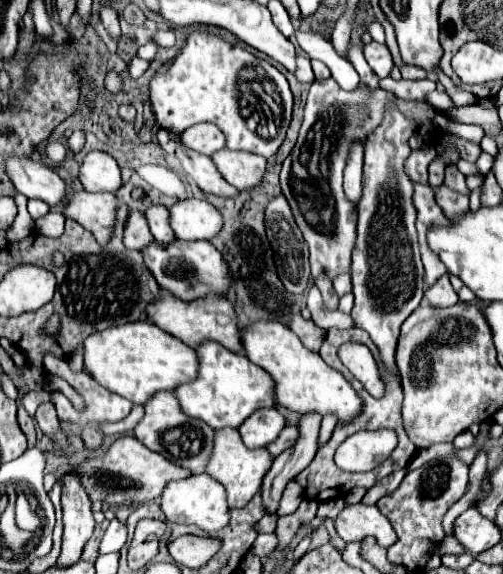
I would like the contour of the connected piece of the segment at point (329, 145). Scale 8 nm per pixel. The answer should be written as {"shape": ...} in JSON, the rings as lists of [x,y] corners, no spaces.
{"shape":[[[333,77],[315,81],[309,89],[299,139],[283,161],[281,189],[309,247],[313,279],[325,275],[333,281],[351,269],[351,251],[357,239],[357,211],[343,191],[343,167],[353,139],[363,141],[371,127],[381,123],[383,107],[391,99],[391,93],[377,89],[371,95],[363,85],[355,91],[343,91]]]}

